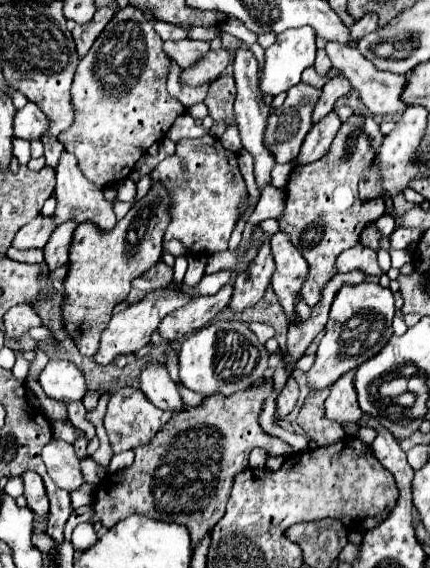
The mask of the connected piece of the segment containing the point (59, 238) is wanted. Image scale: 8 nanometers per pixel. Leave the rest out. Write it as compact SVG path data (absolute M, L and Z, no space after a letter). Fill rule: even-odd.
M64 222L62 226L58 226L54 230L54 234L50 236L46 248L44 248L44 260L48 270L56 270L58 266L68 264L68 248L70 248L70 238L74 234L74 228L78 224L76 222Z

